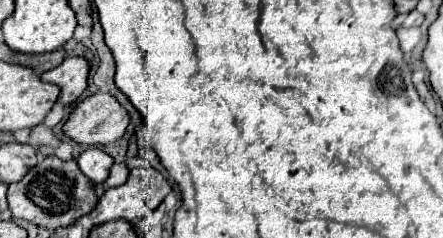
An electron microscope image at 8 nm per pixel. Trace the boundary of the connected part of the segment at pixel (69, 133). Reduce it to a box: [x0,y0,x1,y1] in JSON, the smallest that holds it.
[64,93,128,145]

